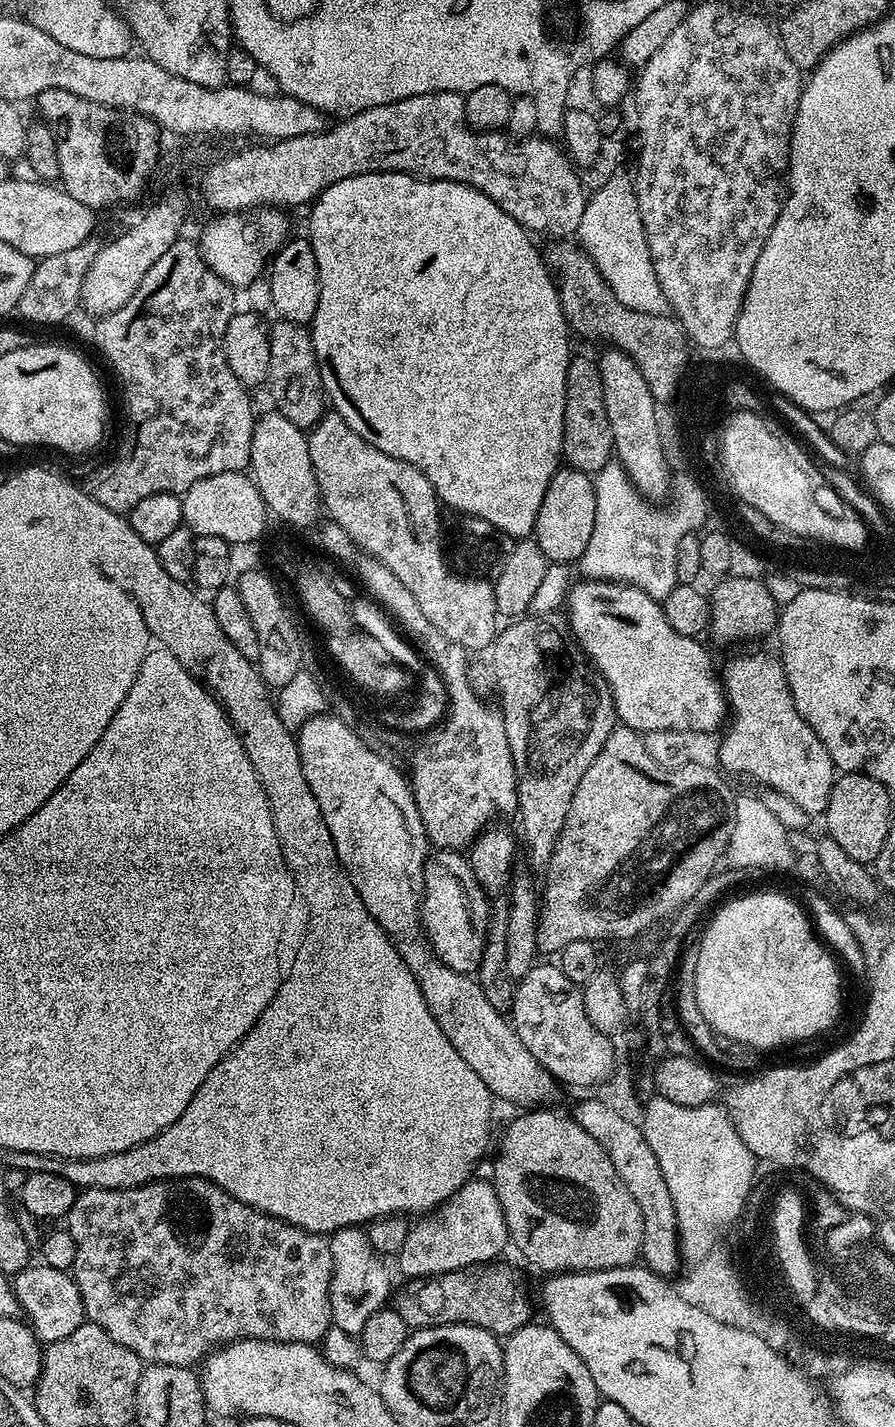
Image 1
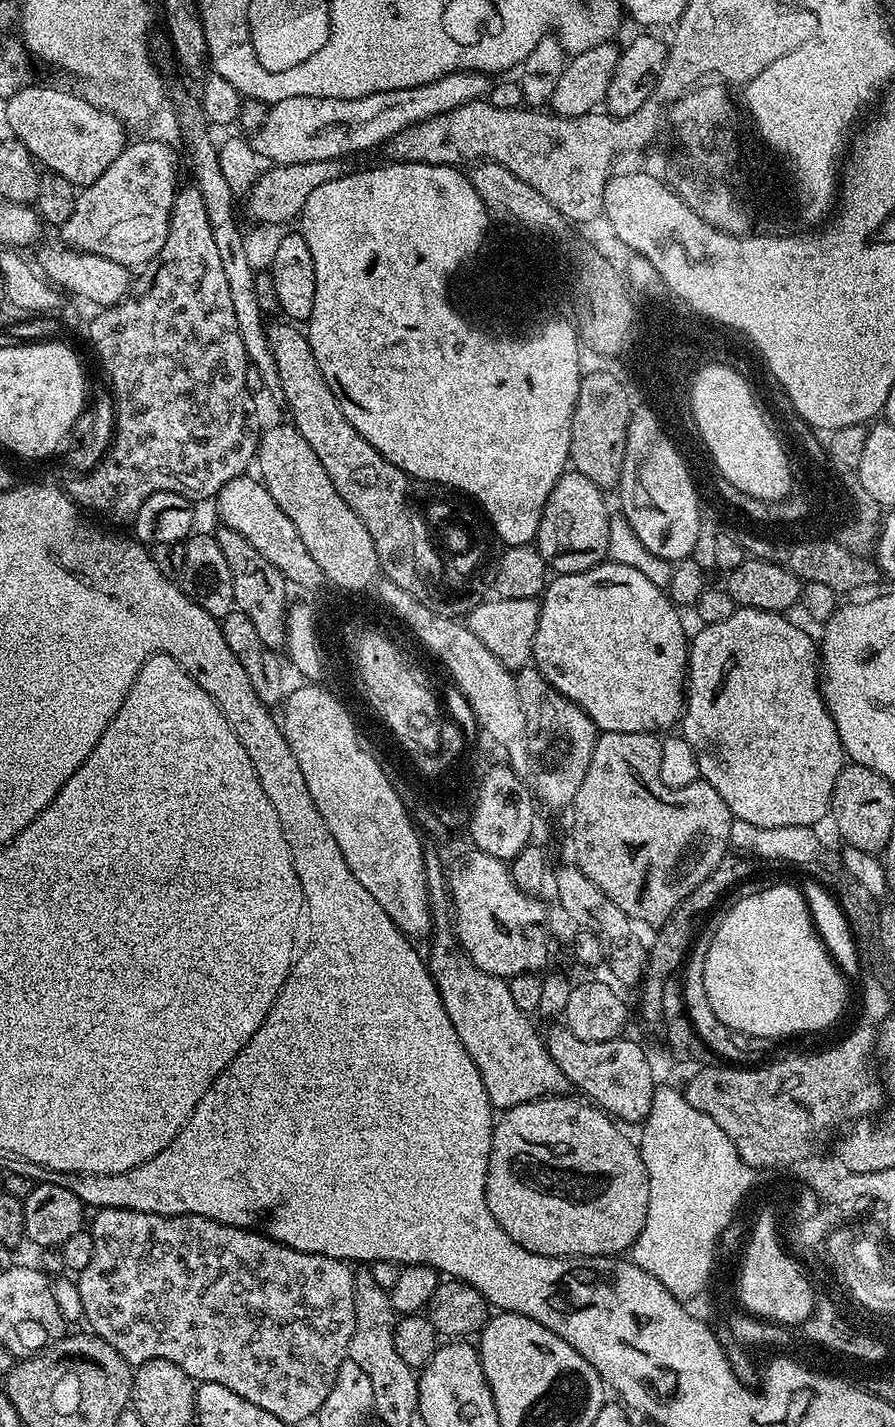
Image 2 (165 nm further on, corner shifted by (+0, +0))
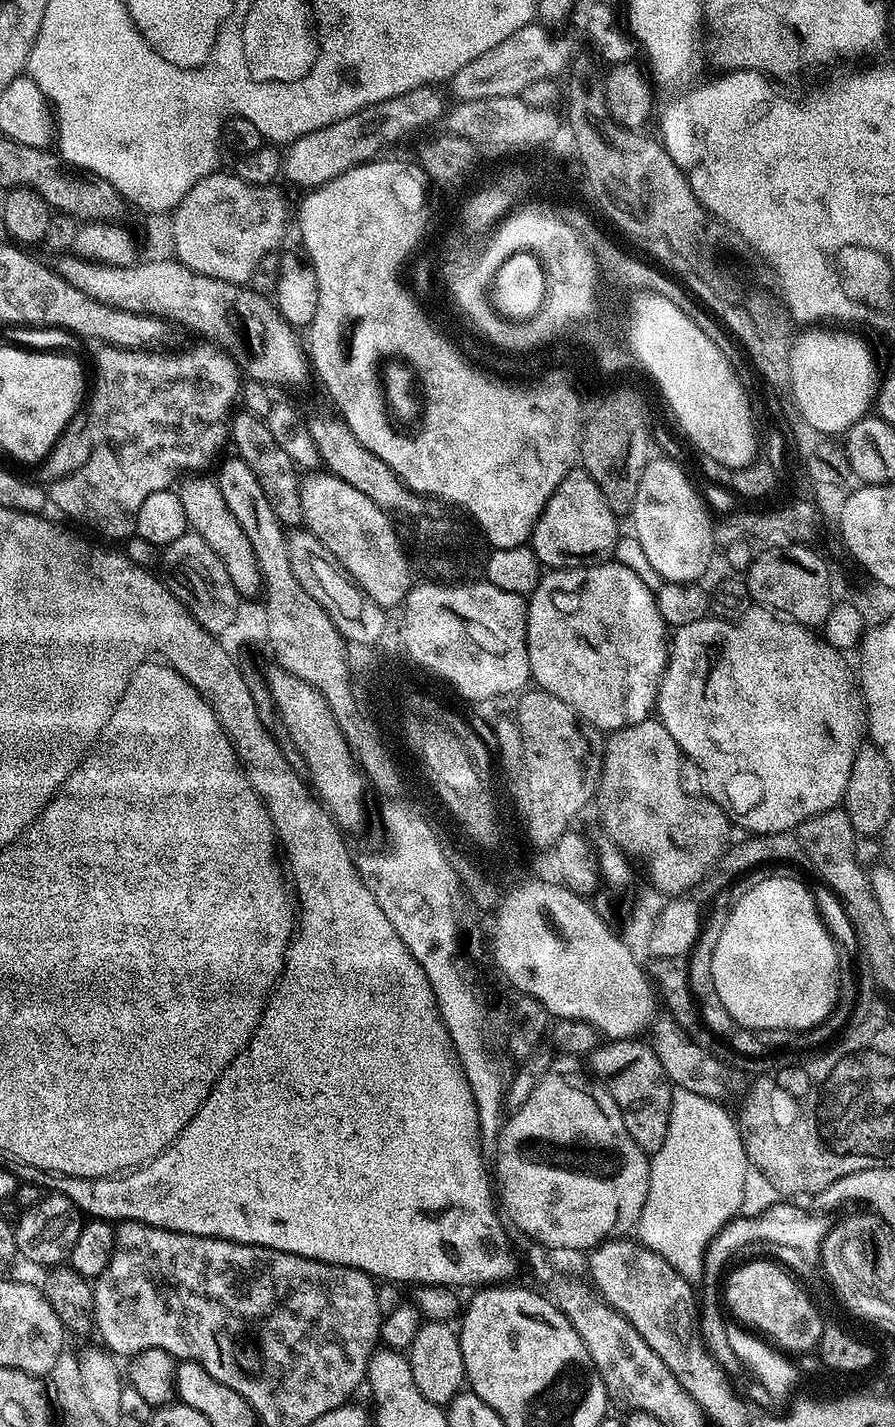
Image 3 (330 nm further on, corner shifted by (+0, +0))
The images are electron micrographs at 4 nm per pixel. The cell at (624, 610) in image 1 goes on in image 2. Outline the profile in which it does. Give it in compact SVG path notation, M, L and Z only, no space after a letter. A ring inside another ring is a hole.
M605 562L599 564L598 566L594 566L590 570L586 570L585 572L575 572L574 574L566 574L565 576L557 575L555 578L549 579L542 593L542 599L540 600L540 617L538 618L538 630L534 634L534 646L532 647L532 660L534 661L535 667L540 669L540 673L542 673L544 677L548 679L552 688L557 688L558 691L563 694L563 696L570 698L570 702L574 702L582 710L586 710L586 714L590 719L592 719L592 721L594 721L594 723L596 723L597 729L599 729L600 732L650 732L653 734L660 734L665 730L668 730L663 730L663 728L670 727L675 720L677 723L677 721L681 719L684 711L686 677L688 675L688 646L690 643L690 636L689 633L684 633L684 624L682 621L680 621L680 616L676 612L679 612L677 605L672 603L672 598L668 595L667 591L654 585L653 582L650 582L649 578L646 578L646 576L642 574L641 570L634 570L634 568L631 566Z

